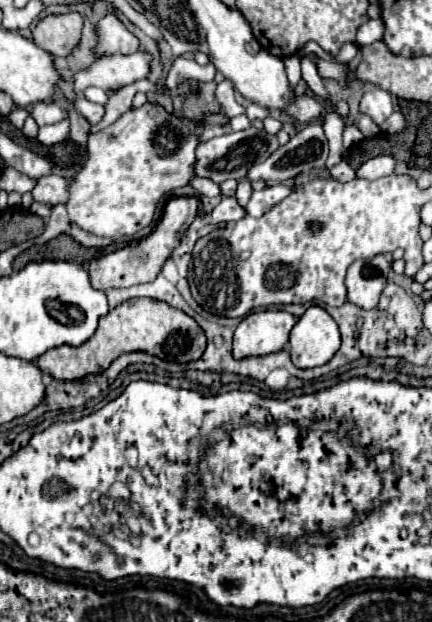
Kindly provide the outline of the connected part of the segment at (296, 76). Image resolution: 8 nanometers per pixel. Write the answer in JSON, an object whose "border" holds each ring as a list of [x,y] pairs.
{"border":[[[287,57],[285,59],[285,71],[287,71],[287,77],[289,77],[289,83],[295,87],[297,81],[301,79],[301,69],[299,69],[299,57]]]}

